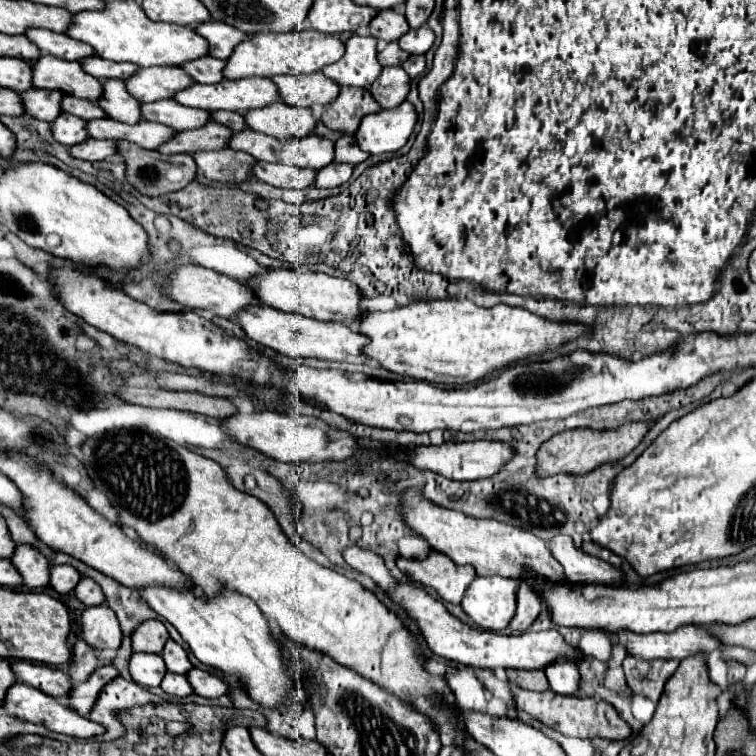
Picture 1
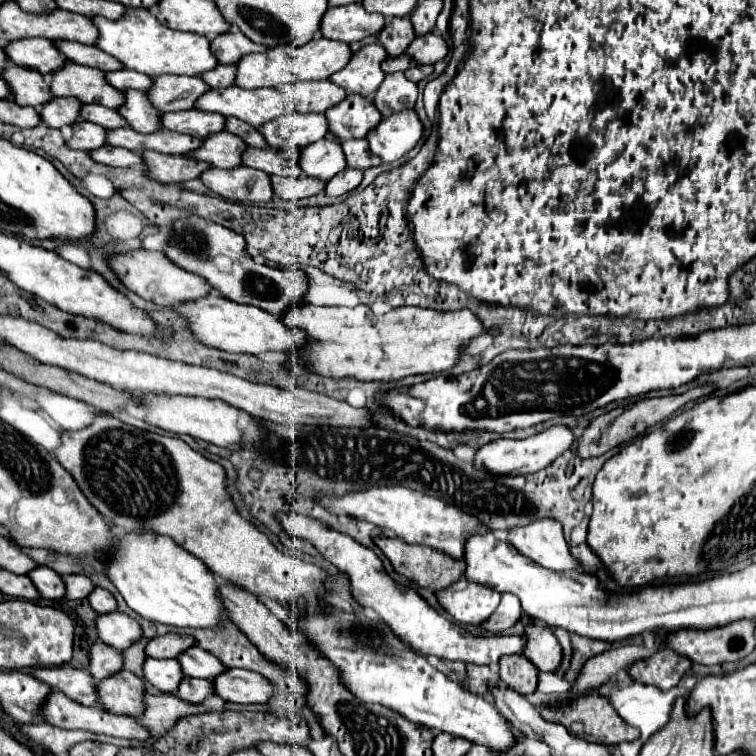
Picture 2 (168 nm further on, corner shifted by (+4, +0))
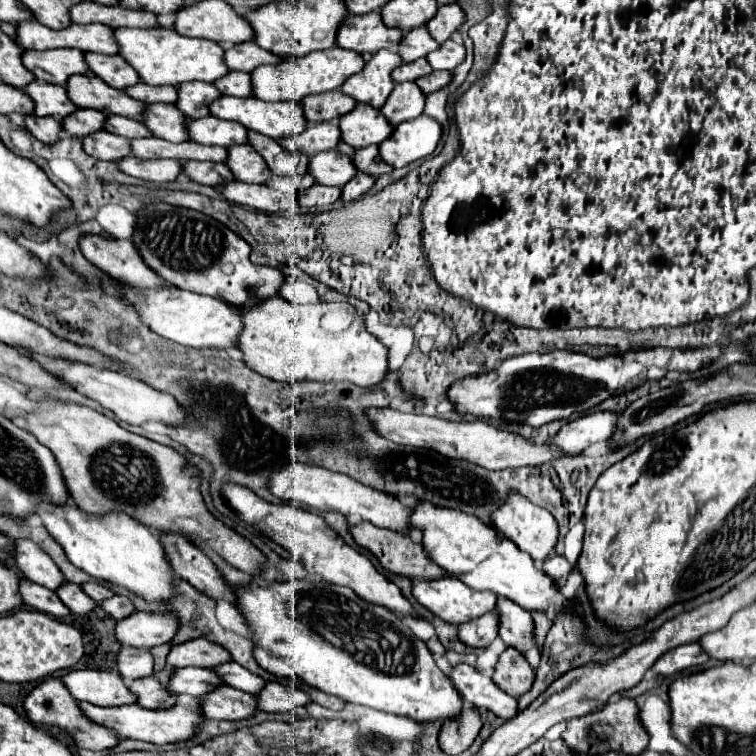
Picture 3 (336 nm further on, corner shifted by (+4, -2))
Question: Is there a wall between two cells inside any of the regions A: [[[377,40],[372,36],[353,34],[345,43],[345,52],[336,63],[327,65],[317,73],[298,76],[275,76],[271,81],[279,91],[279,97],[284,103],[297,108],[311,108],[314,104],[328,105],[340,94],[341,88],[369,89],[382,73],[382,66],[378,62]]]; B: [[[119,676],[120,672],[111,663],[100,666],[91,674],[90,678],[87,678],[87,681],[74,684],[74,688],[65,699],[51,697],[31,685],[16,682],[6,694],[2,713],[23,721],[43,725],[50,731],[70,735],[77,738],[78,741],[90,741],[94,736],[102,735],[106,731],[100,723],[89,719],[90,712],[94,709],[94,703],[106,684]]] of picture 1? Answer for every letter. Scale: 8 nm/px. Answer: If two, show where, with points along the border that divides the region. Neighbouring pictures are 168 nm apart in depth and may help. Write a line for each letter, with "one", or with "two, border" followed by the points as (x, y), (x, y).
A: two, border (320, 70), (331, 79), (341, 87)
B: two, border (63, 700), (75, 711), (88, 716)

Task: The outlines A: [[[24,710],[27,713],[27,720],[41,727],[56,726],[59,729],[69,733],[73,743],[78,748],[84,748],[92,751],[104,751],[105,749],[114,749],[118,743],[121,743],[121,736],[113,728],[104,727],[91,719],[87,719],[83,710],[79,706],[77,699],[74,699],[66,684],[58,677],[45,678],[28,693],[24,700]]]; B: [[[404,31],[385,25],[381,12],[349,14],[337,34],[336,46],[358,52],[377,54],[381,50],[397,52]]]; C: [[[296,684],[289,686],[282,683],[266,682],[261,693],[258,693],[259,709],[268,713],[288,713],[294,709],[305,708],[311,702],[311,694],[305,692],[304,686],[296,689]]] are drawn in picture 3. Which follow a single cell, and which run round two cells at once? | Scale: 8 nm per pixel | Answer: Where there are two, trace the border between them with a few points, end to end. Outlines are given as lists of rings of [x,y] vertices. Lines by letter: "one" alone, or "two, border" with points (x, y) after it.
A: one
B: one
C: one

